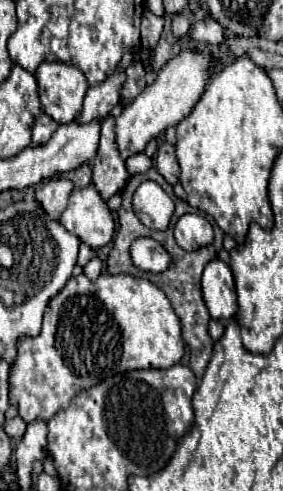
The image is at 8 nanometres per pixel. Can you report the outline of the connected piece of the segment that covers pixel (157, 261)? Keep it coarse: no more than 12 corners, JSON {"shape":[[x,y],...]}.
{"shape":[[151,236],[131,244],[131,260],[143,272],[169,268],[169,252]]}

